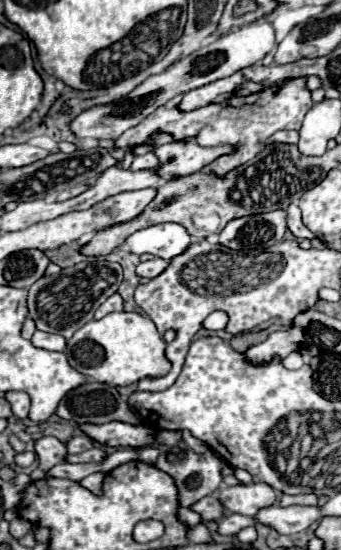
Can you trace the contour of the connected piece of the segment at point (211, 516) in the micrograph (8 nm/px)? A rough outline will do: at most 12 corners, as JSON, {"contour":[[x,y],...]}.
{"contour":[[205,496],[189,508],[203,520],[217,520],[223,514],[215,496]]}

